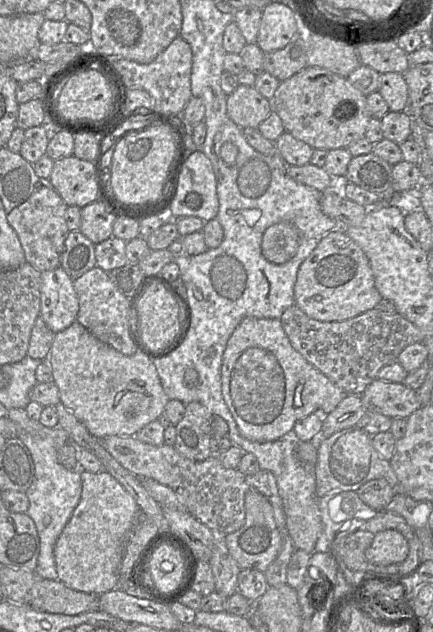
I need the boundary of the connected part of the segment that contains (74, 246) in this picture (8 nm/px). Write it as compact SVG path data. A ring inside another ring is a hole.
M80 230L69 231L60 266L74 280L96 266L95 244Z

